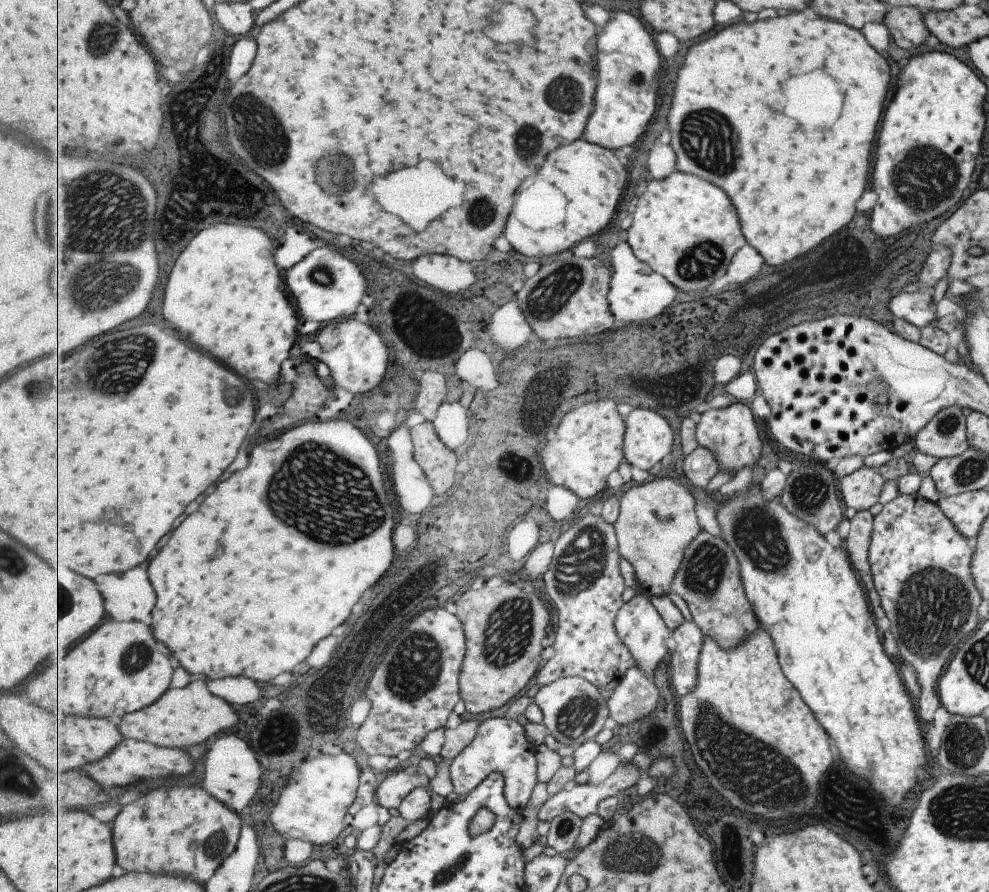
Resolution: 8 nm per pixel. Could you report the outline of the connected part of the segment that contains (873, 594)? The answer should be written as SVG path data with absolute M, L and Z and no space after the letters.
M858 512L849 521L849 532L844 539L847 556L851 558L851 568L859 572L859 580L867 588L867 596L870 597L871 612L875 612L875 624L879 624L881 630L887 630L887 620L880 608L878 593L874 590L874 582L871 578L869 563L867 562L867 548L870 545L870 535L873 517L867 512Z

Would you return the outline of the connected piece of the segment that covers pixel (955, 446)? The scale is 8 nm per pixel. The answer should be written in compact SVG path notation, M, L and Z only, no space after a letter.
M959 407L939 410L929 422L915 433L913 448L938 459L951 458L969 448L966 418Z

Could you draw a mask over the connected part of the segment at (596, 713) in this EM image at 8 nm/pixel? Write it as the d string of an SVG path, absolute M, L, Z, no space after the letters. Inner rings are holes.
M567 676L540 688L534 700L544 716L543 724L548 733L557 742L571 748L596 740L610 716L607 694L579 676Z

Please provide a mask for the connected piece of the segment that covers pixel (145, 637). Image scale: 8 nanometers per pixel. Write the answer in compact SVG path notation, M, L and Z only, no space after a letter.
M104 622L85 640L80 641L65 659L53 657L31 676L25 696L34 705L48 713L66 713L79 717L123 718L158 702L172 688L175 666L167 654L161 652L153 630L143 622Z

